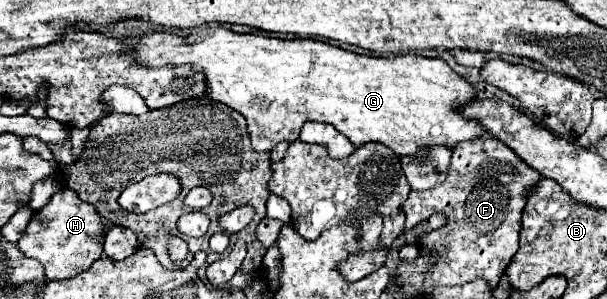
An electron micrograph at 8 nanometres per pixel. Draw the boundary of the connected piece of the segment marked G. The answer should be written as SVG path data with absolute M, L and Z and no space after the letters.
M205 24L187 36L177 36L173 32L151 32L139 36L127 34L121 42L129 44L129 54L145 68L191 64L197 72L203 72L207 96L245 116L251 144L259 152L271 150L281 140L297 140L299 130L307 120L333 124L353 142L353 146L381 142L399 156L415 156L417 150L429 146L455 148L459 140L489 136L477 120L463 118L463 108L475 100L477 86L451 70L443 58L413 54L377 58L355 54L321 40L279 40L259 34L237 34L219 24Z

